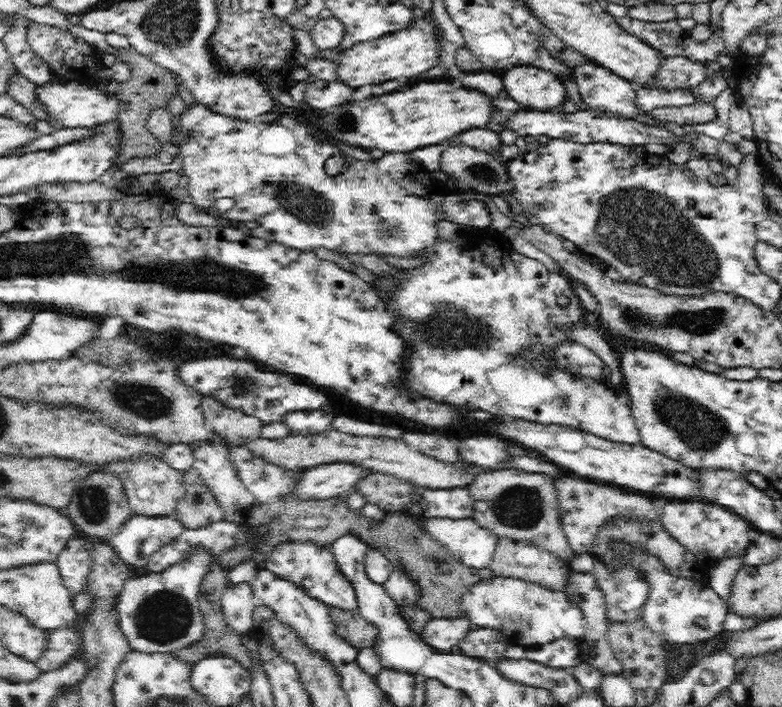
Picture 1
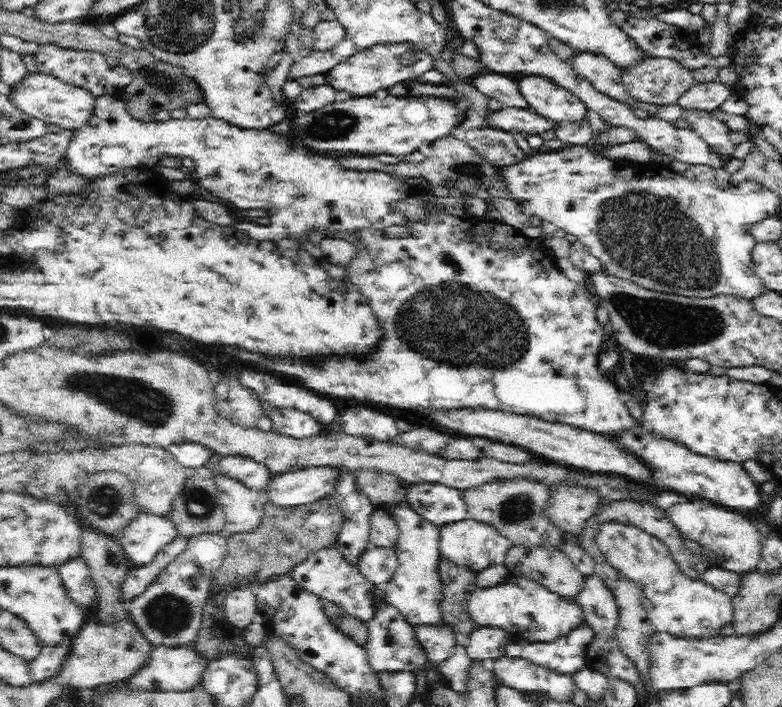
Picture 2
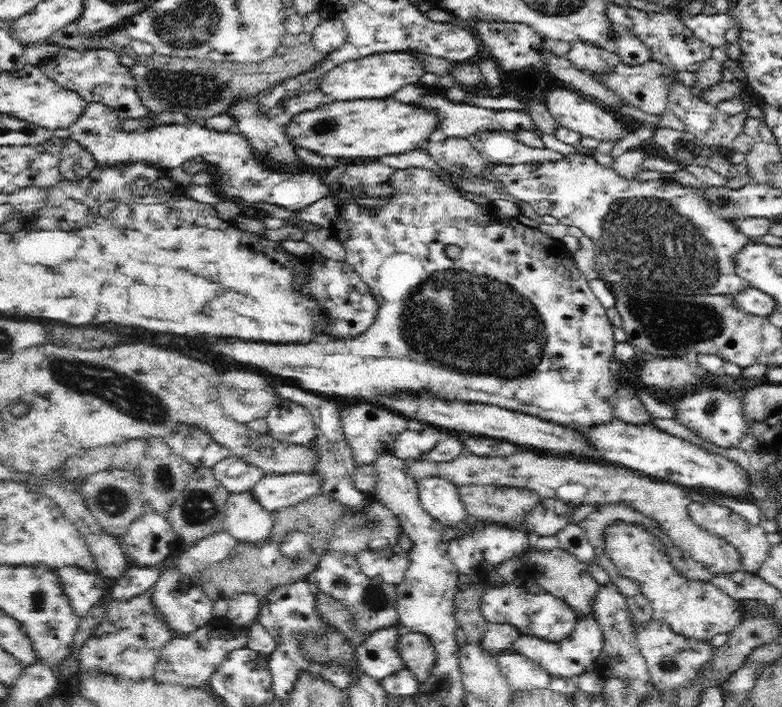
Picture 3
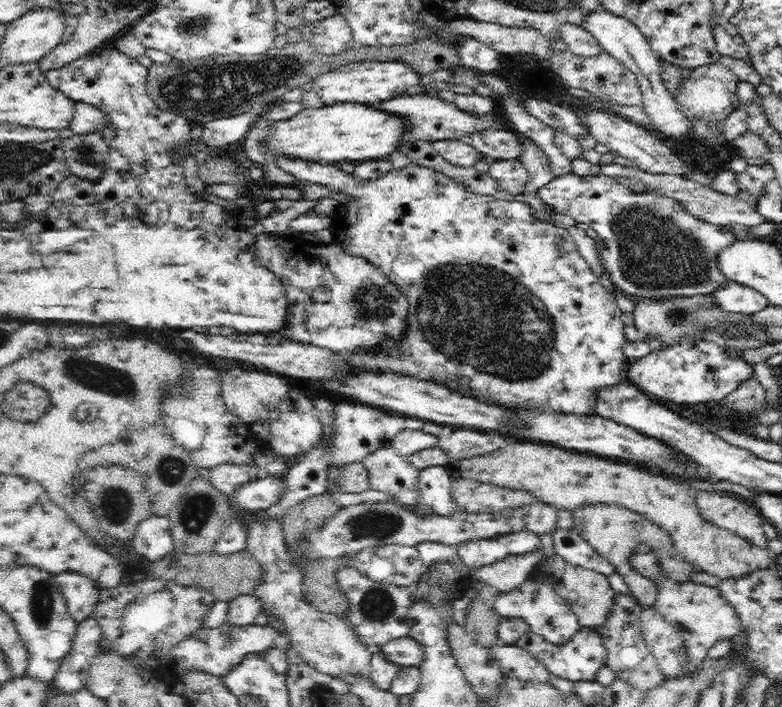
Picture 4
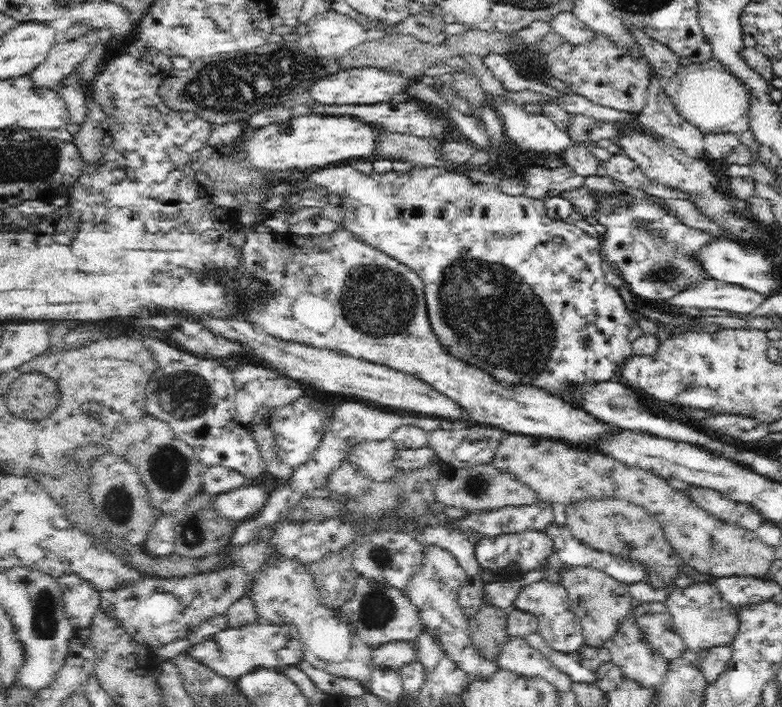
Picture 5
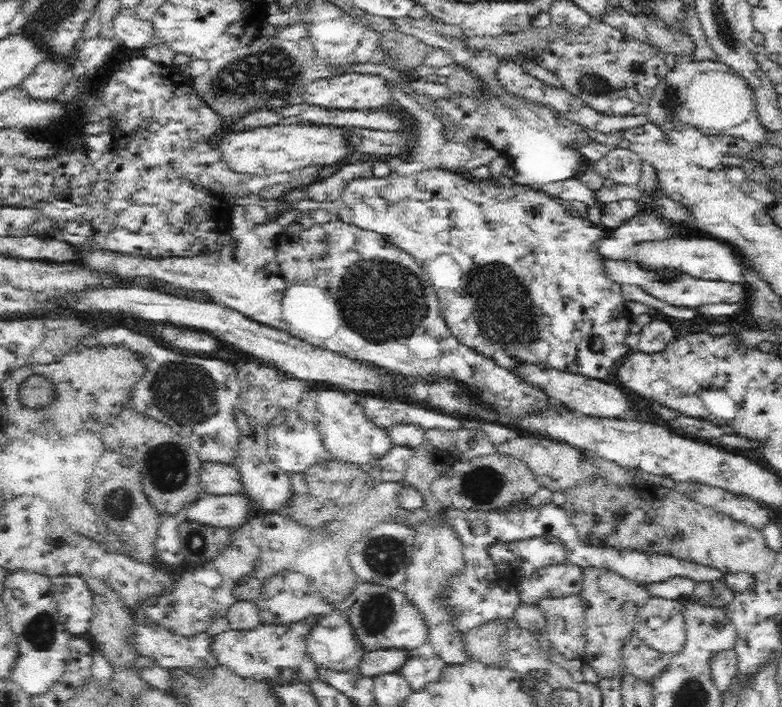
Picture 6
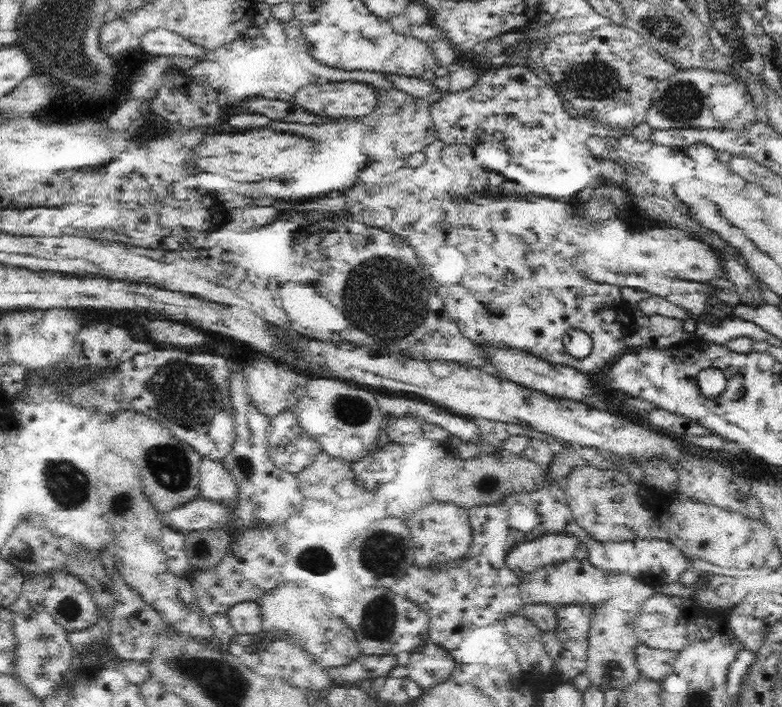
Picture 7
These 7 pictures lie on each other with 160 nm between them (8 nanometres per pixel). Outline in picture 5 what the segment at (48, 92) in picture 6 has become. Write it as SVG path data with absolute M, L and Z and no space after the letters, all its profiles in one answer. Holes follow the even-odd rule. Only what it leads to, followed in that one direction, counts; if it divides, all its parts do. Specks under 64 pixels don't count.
M94 30L69 42L57 42L46 55L46 58L32 71L28 79L39 89L57 90L60 83L76 66L85 60L92 46L107 37L105 30Z

